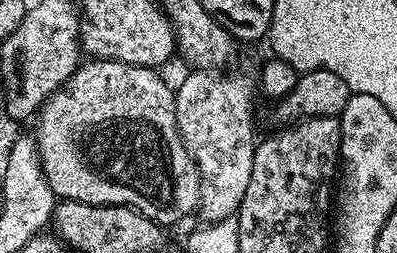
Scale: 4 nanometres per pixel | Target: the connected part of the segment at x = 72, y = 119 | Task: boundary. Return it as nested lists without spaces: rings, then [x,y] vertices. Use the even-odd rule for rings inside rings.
[[[107,60],[85,61],[45,100],[35,122],[34,137],[40,153],[40,163],[44,169],[44,178],[50,184],[57,199],[95,206],[130,206],[161,228],[169,228],[168,226],[174,225],[175,222],[180,222],[183,218],[197,213],[200,204],[200,174],[196,170],[196,163],[192,161],[192,155],[188,153],[184,141],[180,139],[180,133],[176,127],[176,95],[170,88],[166,88],[159,73],[153,67]]]

